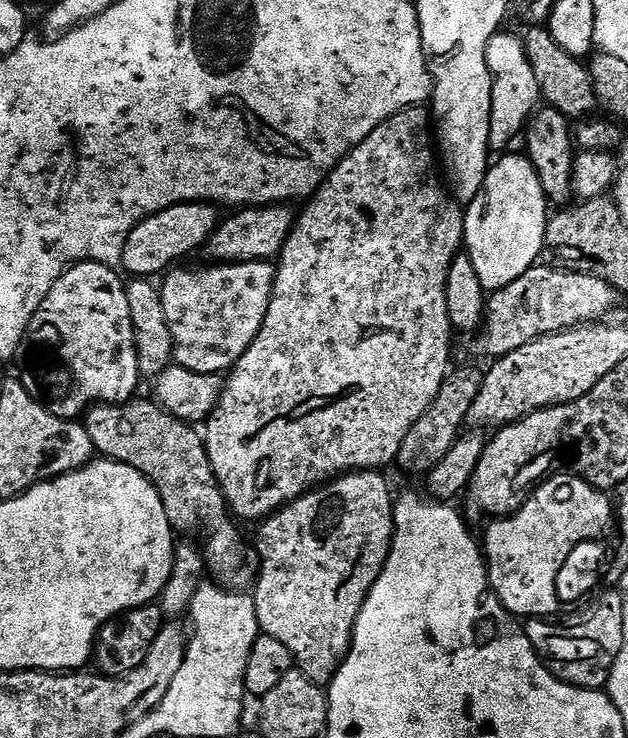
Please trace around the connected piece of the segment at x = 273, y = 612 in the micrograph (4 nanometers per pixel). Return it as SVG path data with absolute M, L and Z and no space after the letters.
M376 470L350 472L338 476L335 480L306 493L304 496L298 497L292 503L285 504L279 512L272 513L259 525L261 528L260 533L256 536L256 556L260 559L260 573L257 576L255 573L254 576L254 588L256 584L254 599L256 601L256 613L258 614L261 633L270 638L278 638L278 642L282 642L282 646L286 646L286 650L290 650L295 667L299 672L306 674L306 678L310 678L310 682L321 686L327 686L332 683L332 679L336 677L337 670L343 666L344 660L348 656L348 651L352 649L352 631L356 629L356 619L366 602L366 598L370 594L370 590L374 586L374 582L382 574L384 563L388 560L388 552L392 548L394 492L392 496L387 482L380 476L383 475Z

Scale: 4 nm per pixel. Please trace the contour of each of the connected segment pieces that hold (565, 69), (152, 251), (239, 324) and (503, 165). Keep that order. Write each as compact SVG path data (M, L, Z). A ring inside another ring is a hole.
M532 26L527 30L529 32L522 36L524 49L530 62L530 70L534 70L534 78L538 78L538 90L543 103L549 108L558 109L569 118L591 117L595 113L592 111L597 111L598 101L587 67L577 57L566 54L566 50L558 46L547 27Z
M211 202L175 204L161 212L155 212L132 227L124 240L120 264L123 271L132 278L156 278L179 265L183 256L191 254L195 248L207 245L209 237L222 222L221 209Z
M255 260L254 262L242 262L241 264L218 264L213 263L212 268L184 268L185 266L176 266L163 277L164 284L159 285L160 297L162 298L162 310L166 310L166 326L170 326L170 338L172 339L172 355L175 363L181 368L197 372L198 374L224 374L231 370L232 367L250 350L250 342L258 336L258 330L262 328L262 322L266 316L270 298L272 297L272 287L276 281L275 267L267 260Z
M504 154L500 161L493 163L488 169L484 179L484 191L474 198L472 204L467 205L464 214L464 242L466 255L470 262L474 262L474 270L478 270L478 282L489 293L494 293L500 288L510 286L522 274L526 274L537 263L540 252L545 251L544 235L550 219L550 201L542 190L542 182L528 161L527 155Z

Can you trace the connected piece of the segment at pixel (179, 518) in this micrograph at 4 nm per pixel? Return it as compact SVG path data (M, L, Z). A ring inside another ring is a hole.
M133 398L127 404L98 404L87 409L82 423L90 434L93 449L105 460L117 460L126 466L138 470L158 490L162 506L166 506L166 518L173 529L188 532L191 528L204 528L204 546L202 555L207 575L221 588L229 590L247 589L250 584L250 572L244 565L244 548L240 545L240 536L236 533L230 509L224 503L220 492L220 483L216 480L210 466L208 452L204 448L203 435L193 425L172 416L151 399Z

